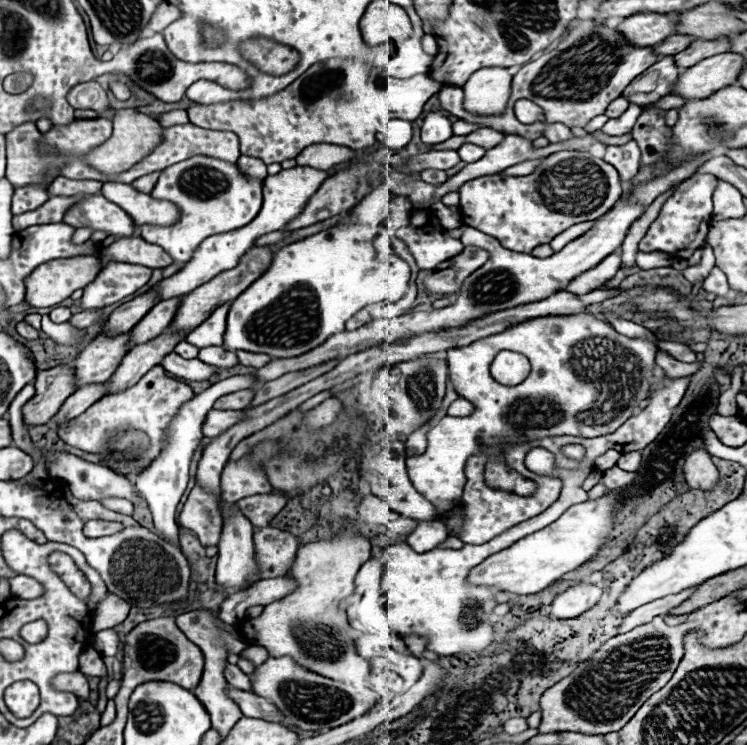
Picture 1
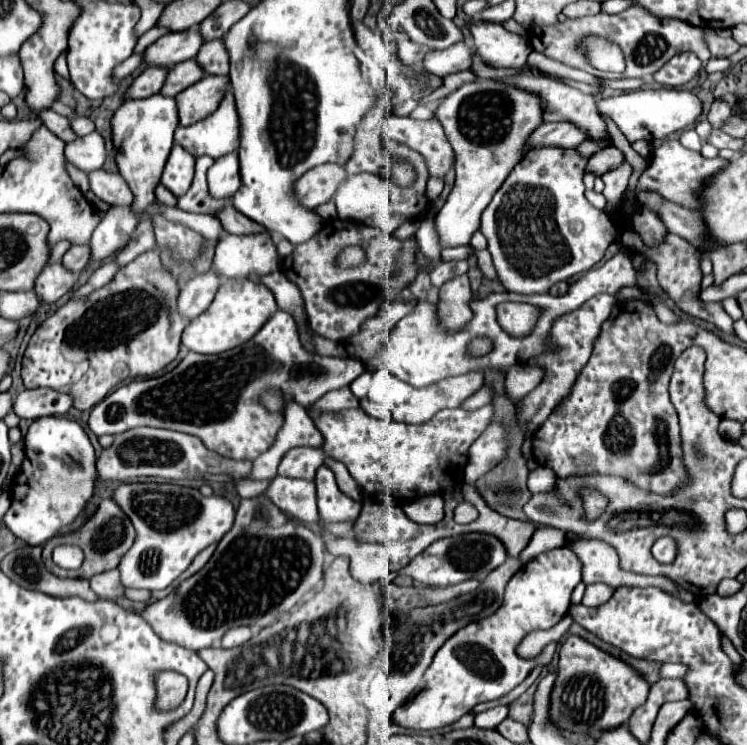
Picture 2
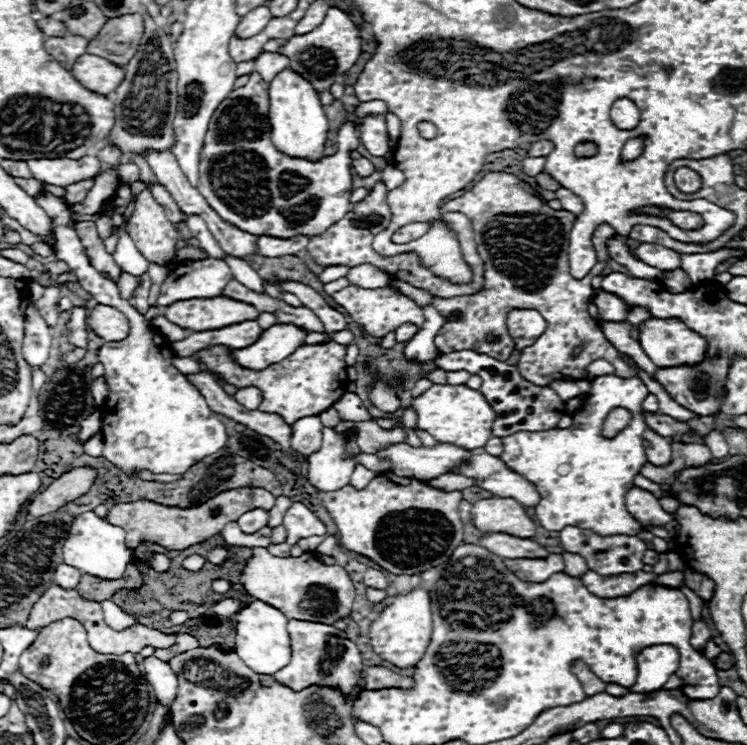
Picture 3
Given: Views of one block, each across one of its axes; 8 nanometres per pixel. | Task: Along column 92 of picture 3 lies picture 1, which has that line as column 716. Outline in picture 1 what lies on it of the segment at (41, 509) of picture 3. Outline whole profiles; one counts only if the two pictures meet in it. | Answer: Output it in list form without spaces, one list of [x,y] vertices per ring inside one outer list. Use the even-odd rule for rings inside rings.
[[[700,448],[692,452],[684,462],[684,476],[690,488],[698,490],[710,490],[712,484],[718,482],[718,470],[710,460],[710,454]]]

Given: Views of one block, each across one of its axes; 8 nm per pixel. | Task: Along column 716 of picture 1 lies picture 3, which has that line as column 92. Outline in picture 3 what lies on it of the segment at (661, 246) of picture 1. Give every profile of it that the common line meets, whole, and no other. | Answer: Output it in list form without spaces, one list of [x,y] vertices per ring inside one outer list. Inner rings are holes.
[[[90,178],[90,180],[86,180],[86,182],[78,182],[78,184],[66,186],[66,196],[64,196],[64,200],[66,200],[70,206],[76,204],[76,202],[82,202],[84,196],[86,196],[86,192],[92,188],[92,184],[94,184],[94,178]]]

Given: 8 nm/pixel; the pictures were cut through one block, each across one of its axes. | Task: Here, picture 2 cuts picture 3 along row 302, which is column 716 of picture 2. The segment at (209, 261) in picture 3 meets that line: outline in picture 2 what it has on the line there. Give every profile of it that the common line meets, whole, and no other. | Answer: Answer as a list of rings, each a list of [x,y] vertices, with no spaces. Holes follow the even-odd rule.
[[[678,134],[668,136],[652,154],[648,168],[644,170],[644,174],[640,176],[640,182],[636,184],[636,188],[628,194],[630,202],[636,202],[636,190],[654,190],[660,196],[664,196],[666,200],[678,202],[684,208],[696,208],[696,192],[702,188],[702,184],[716,172],[720,172],[724,166],[728,164],[728,160],[722,158],[714,158],[714,160],[706,160],[700,152],[692,152],[688,148],[684,148],[678,140]]]

